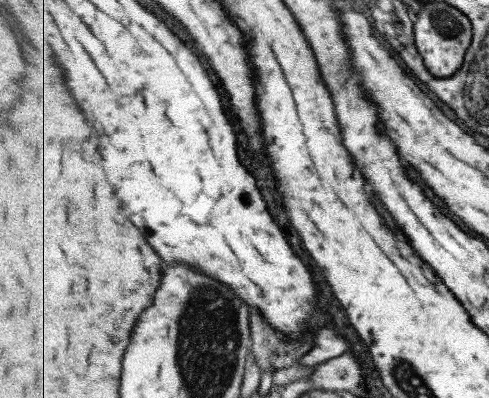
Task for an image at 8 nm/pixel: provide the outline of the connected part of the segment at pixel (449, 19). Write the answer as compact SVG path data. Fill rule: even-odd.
M429 1L422 3L414 19L416 45L428 70L442 79L453 76L461 68L465 60L465 52L472 43L473 30L467 15L445 1Z

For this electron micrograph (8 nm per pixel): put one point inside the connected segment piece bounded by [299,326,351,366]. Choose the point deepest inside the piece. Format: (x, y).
(329, 343)

